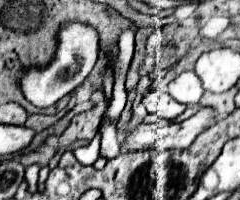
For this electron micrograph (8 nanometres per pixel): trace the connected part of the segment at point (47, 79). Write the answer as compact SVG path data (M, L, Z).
M65 24L59 32L59 48L55 60L47 68L27 68L27 72L21 76L21 88L25 98L39 106L51 106L65 94L69 94L73 88L77 88L93 70L99 56L99 42L97 32L87 24Z

